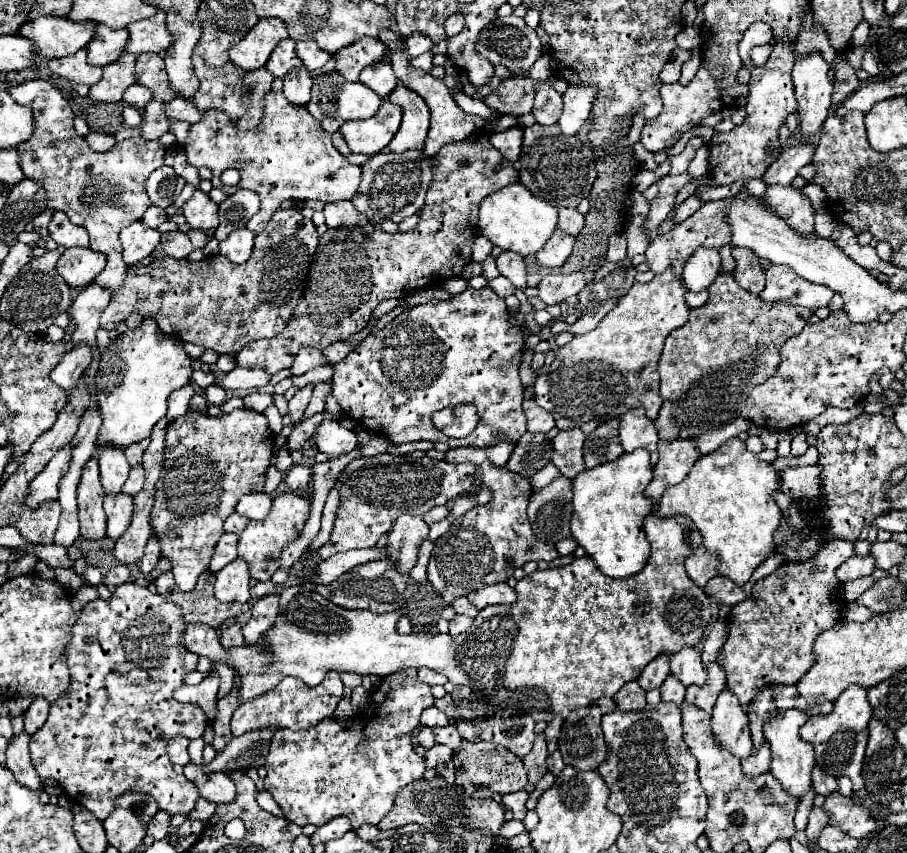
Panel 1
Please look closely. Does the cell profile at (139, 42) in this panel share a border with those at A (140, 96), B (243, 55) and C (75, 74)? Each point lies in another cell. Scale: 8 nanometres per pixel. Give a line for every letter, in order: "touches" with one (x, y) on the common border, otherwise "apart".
A: apart
B: apart
C: apart

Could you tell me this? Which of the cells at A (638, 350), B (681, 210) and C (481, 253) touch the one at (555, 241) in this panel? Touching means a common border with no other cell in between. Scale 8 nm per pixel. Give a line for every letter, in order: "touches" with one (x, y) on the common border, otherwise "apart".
A: apart
B: apart
C: apart

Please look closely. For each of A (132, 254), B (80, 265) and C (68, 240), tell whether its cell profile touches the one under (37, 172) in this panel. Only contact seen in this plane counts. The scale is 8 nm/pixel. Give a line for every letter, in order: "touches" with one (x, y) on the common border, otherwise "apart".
A: touches (121, 243)
B: touches (103, 254)
C: touches (75, 223)

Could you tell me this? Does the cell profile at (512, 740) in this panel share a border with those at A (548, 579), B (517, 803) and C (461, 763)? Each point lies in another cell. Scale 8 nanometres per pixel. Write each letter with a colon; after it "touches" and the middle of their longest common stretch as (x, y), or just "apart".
A: touches (529, 714)
B: apart
C: touches (506, 748)

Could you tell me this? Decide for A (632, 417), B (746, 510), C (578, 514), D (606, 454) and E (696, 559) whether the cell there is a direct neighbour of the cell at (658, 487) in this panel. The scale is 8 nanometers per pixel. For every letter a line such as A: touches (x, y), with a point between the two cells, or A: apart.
A: touches (658, 453)
B: touches (677, 483)
C: touches (645, 489)
D: apart
E: apart

